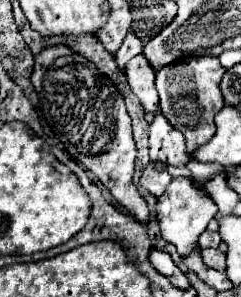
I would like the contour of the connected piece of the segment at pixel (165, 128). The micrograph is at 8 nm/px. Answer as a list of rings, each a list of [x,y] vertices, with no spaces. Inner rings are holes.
[[[156,112],[150,122],[150,158],[174,166],[184,166],[188,162],[182,132],[174,130],[162,112]]]

